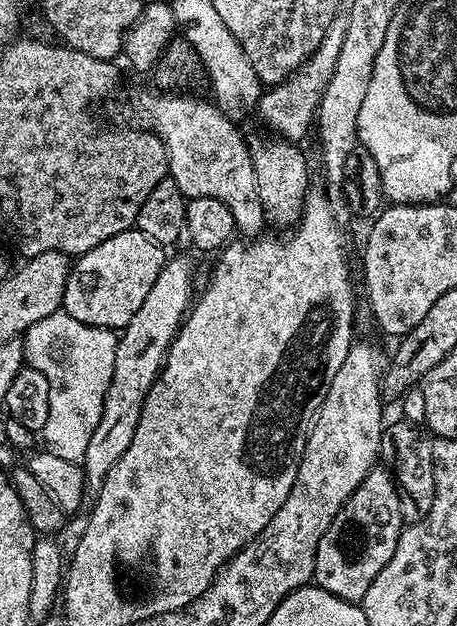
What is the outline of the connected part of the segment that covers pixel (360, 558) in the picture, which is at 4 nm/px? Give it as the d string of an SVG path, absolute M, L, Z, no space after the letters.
M373 466L368 470L362 485L354 489L317 543L313 569L315 586L351 603L360 603L374 577L386 569L406 526L395 474L384 467Z

